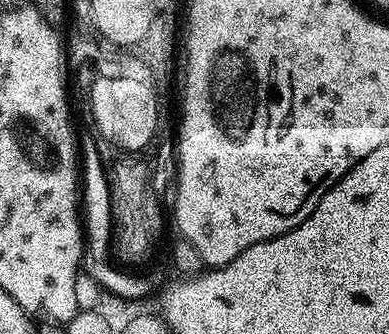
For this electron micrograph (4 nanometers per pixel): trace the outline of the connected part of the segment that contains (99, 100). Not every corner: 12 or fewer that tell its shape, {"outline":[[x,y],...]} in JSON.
{"outline":[[98,76],[88,89],[100,139],[144,151],[159,124],[148,81]]}

